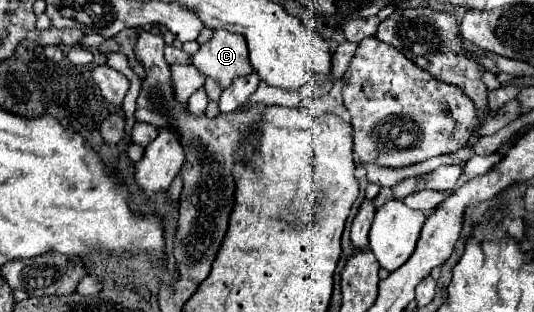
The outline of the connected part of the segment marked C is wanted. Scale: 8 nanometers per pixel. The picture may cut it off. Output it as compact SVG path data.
M214 30L212 40L200 46L192 56L192 62L202 74L218 80L222 88L230 86L234 78L252 72L246 38L228 30Z

